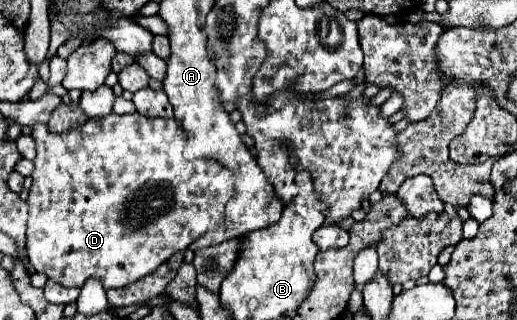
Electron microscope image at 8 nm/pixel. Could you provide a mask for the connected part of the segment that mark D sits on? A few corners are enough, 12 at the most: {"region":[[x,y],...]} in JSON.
{"region":[[174,119],[32,125],[28,259],[64,287],[156,271],[234,177]]}

